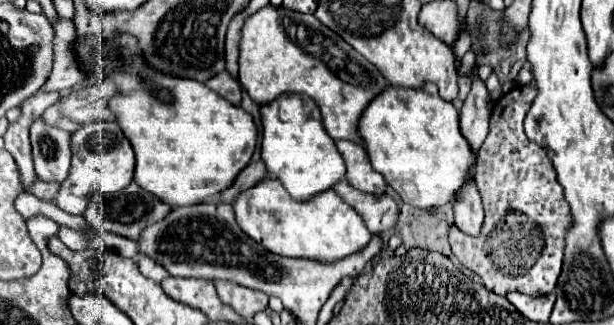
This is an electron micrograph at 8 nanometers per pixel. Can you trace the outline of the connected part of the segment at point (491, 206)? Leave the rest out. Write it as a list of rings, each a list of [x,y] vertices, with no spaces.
[[[517,85],[513,87],[513,91],[503,93],[495,101],[491,123],[489,123],[489,135],[477,154],[474,175],[485,207],[485,221],[481,233],[477,237],[469,237],[467,233],[461,233],[461,229],[457,229],[455,223],[449,225],[449,233],[447,233],[451,251],[459,259],[459,263],[471,269],[473,273],[477,273],[483,285],[497,295],[505,295],[509,291],[519,291],[527,295],[551,293],[561,275],[563,257],[565,257],[565,237],[567,231],[573,227],[569,203],[565,201],[565,193],[557,181],[557,173],[551,159],[547,157],[541,145],[529,141],[527,135],[523,133],[523,119],[535,95],[537,95],[535,85]]]

